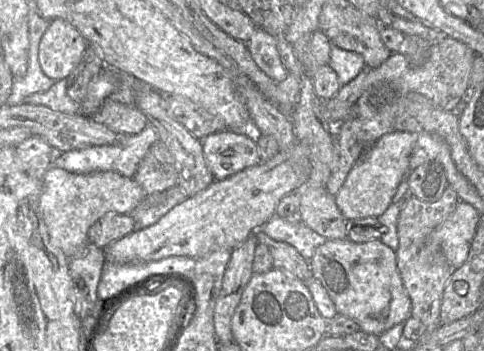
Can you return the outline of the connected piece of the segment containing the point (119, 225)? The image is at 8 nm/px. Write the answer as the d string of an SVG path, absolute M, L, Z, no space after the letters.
M108 212L90 227L88 240L96 247L104 249L134 230L135 222L131 215Z

